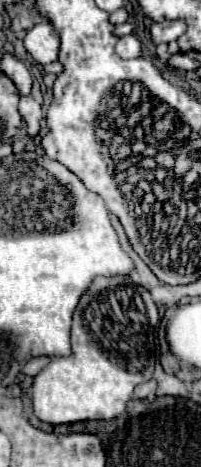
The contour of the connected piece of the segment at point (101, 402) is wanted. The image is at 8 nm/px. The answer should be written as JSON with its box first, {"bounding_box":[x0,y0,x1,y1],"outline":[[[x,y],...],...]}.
{"bounding_box":[34,310,150,424],"outline":[[[76,310],[72,324],[72,356],[52,358],[52,362],[34,378],[34,414],[48,424],[112,420],[126,410],[134,388],[148,382],[150,376],[150,370],[142,370],[142,374],[130,374],[130,370],[114,366],[114,362],[110,362],[110,358],[106,358],[106,354],[102,354],[94,342],[90,342],[90,334],[86,334],[86,326],[82,326],[82,310]]]}

